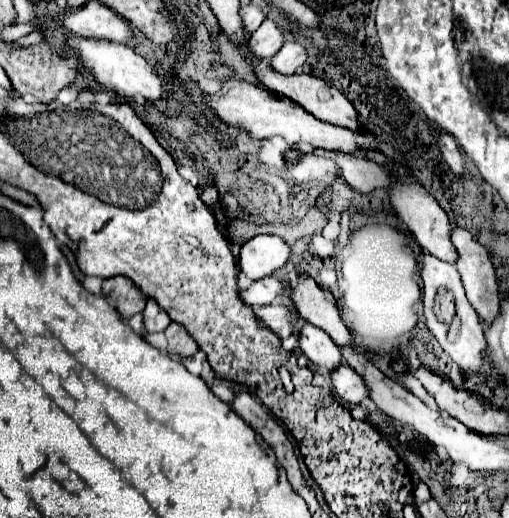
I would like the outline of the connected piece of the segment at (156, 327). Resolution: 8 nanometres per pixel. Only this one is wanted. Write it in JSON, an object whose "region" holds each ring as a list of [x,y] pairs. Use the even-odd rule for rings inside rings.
{"region":[[[148,299],[146,303],[146,309],[142,311],[144,315],[144,327],[148,333],[154,333],[154,331],[164,331],[168,325],[170,325],[170,317],[164,309],[160,309],[156,305],[156,301]]]}

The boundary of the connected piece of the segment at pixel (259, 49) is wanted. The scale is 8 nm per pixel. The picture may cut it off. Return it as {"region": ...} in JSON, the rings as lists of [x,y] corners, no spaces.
{"region":[[[266,19],[248,39],[248,49],[256,61],[272,59],[272,55],[276,55],[276,51],[280,51],[282,45],[284,45],[284,33],[270,19]]]}

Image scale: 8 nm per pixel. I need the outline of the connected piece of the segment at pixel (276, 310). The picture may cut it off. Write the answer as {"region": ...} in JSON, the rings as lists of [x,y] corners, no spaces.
{"region":[[[268,305],[262,307],[256,313],[256,319],[260,319],[262,325],[266,325],[266,329],[270,329],[272,333],[276,333],[280,339],[286,339],[292,335],[294,325],[292,325],[292,315],[286,307],[282,305]]]}

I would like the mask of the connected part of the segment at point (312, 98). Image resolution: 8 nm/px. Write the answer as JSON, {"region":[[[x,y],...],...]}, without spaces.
{"region":[[[256,63],[254,71],[256,71],[256,77],[260,79],[260,83],[264,83],[270,91],[284,95],[284,97],[292,99],[294,103],[302,105],[316,119],[322,119],[324,123],[332,123],[336,127],[346,127],[350,131],[362,131],[362,127],[358,123],[358,111],[354,109],[354,105],[336,87],[330,87],[326,81],[322,81],[314,75],[278,75],[272,67],[262,65],[262,63]]]}

